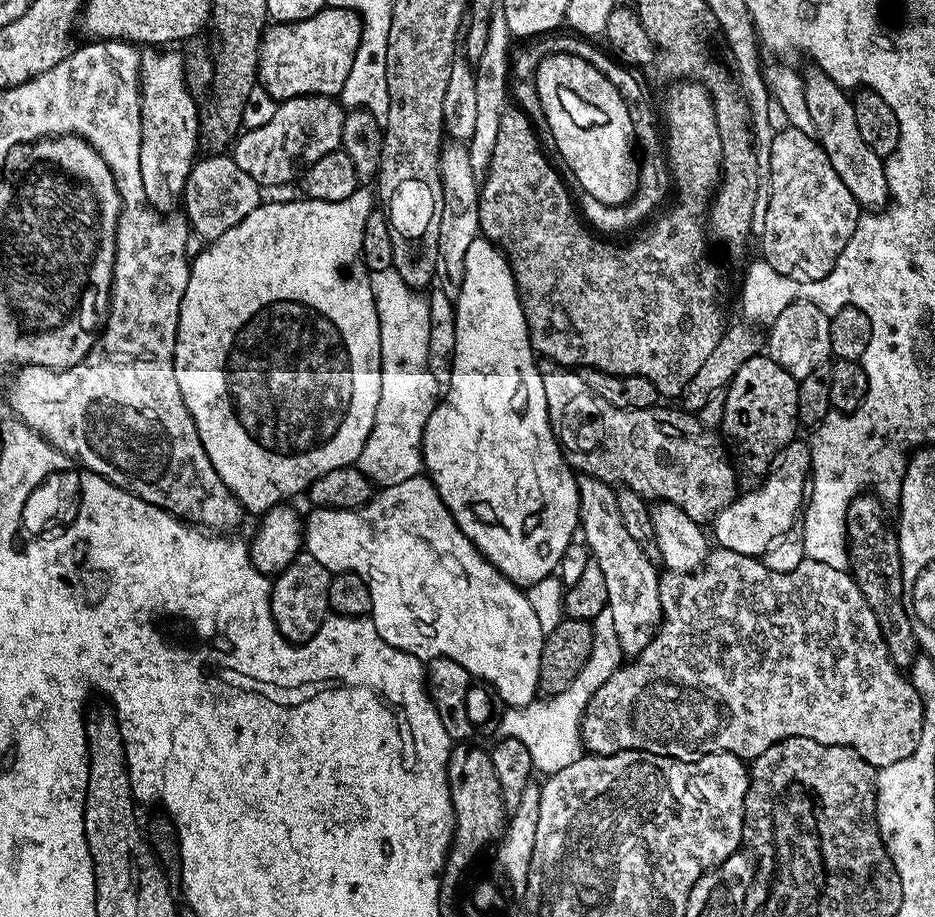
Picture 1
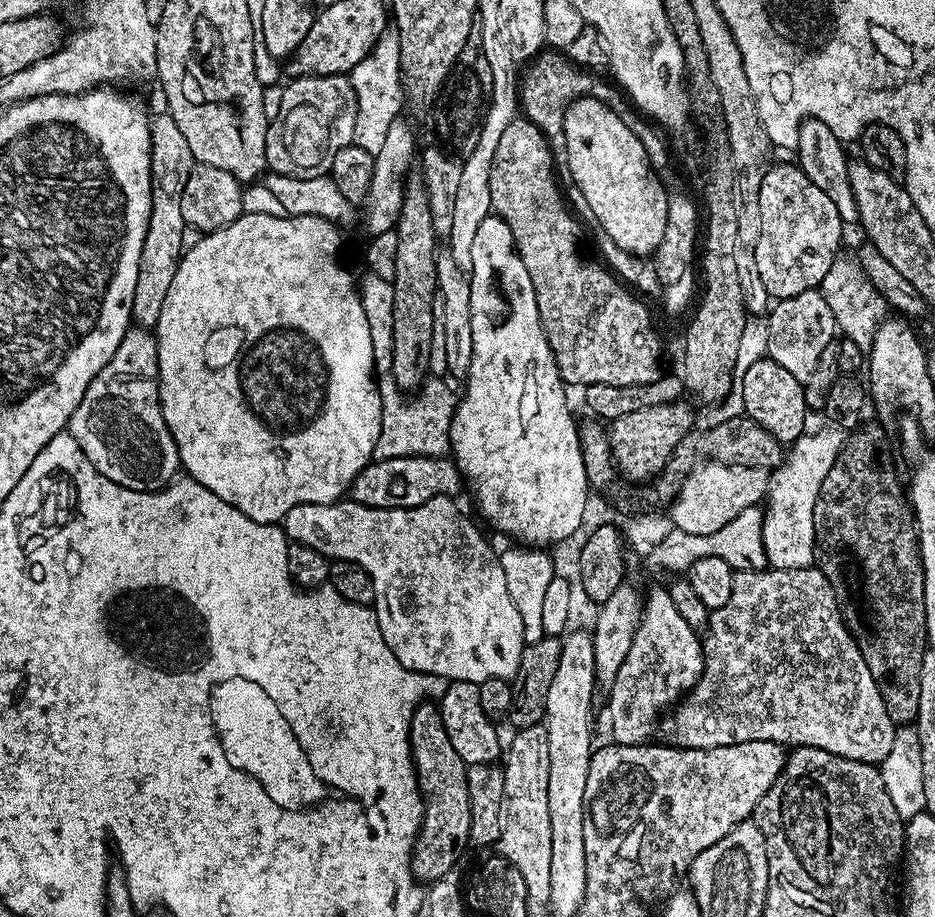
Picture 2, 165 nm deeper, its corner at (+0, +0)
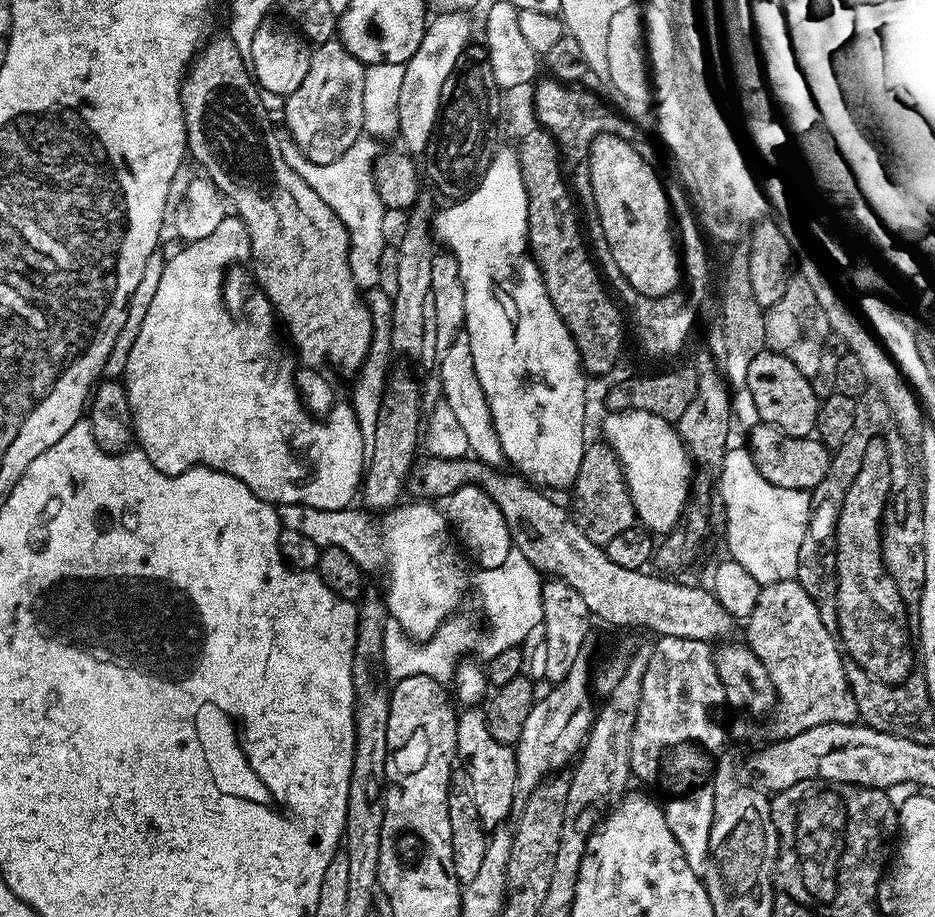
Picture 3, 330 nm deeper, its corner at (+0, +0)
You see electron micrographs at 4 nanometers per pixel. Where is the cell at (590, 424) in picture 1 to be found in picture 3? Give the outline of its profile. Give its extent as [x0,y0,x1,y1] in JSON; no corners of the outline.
[746,422,832,492]

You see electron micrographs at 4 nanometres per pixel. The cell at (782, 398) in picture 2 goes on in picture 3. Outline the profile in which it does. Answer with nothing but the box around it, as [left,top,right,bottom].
[746,350,820,436]

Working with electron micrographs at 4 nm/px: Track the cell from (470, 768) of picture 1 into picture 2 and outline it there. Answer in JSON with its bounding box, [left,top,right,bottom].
[412,702,470,882]

